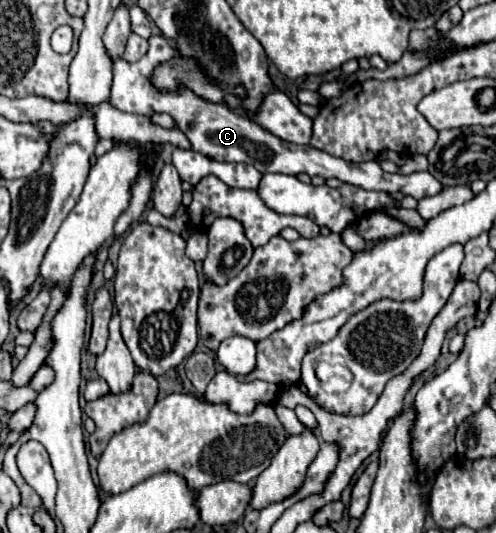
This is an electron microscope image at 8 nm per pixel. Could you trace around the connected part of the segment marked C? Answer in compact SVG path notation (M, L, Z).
M152 35L148 43L150 43L148 53L140 61L132 63L130 67L114 67L114 83L112 83L112 93L110 93L108 103L112 103L112 107L120 111L128 111L136 115L148 115L148 117L152 113L172 115L172 119L176 119L176 127L188 137L194 151L216 161L248 163L248 165L254 165L260 173L284 173L284 175L308 173L310 177L320 175L324 179L336 177L344 183L358 185L362 189L374 189L374 191L384 191L384 193L404 193L404 195L412 195L414 199L422 199L422 197L436 195L442 191L442 185L428 171L420 171L412 175L400 175L400 173L392 175L392 173L382 171L378 161L366 161L366 163L344 161L340 157L332 157L324 151L318 151L310 145L294 145L294 143L282 141L280 137L262 129L256 121L248 119L246 115L228 109L226 105L208 103L208 99L200 99L198 95L192 95L188 87L178 87L176 91L160 91L150 81L152 71L160 63L168 63L170 59L174 59L176 51L170 47L170 43L162 35Z

